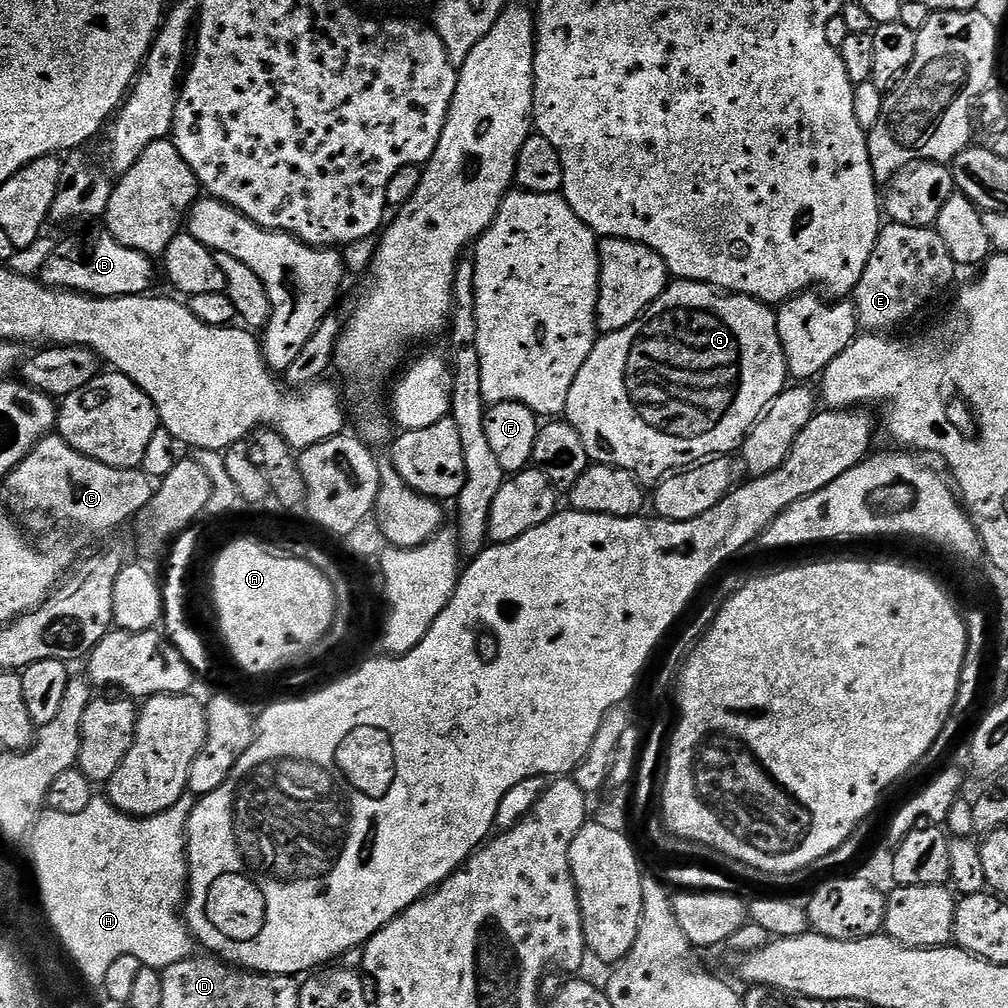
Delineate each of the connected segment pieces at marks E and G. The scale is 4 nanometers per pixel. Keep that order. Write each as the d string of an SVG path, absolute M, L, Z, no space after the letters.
M885 223L870 254L870 262L866 262L862 278L858 278L854 293L857 325L868 334L891 333L891 328L914 319L931 300L938 299L951 286L956 272L958 266L935 227Z
M676 280L669 283L664 293L637 320L630 322L630 326L603 333L597 339L595 346L590 350L590 358L582 362L582 370L578 370L574 378L574 386L570 386L563 415L568 424L578 430L578 438L582 438L582 446L586 446L589 461L621 468L634 474L641 485L652 486L677 470L691 468L693 464L717 456L735 453L735 448L737 451L743 445L745 436L764 415L770 402L774 402L774 398L778 398L778 394L784 391L789 380L786 354L778 338L776 314L769 305L754 299L753 296L725 294L713 288L711 284L699 284L697 280Z

